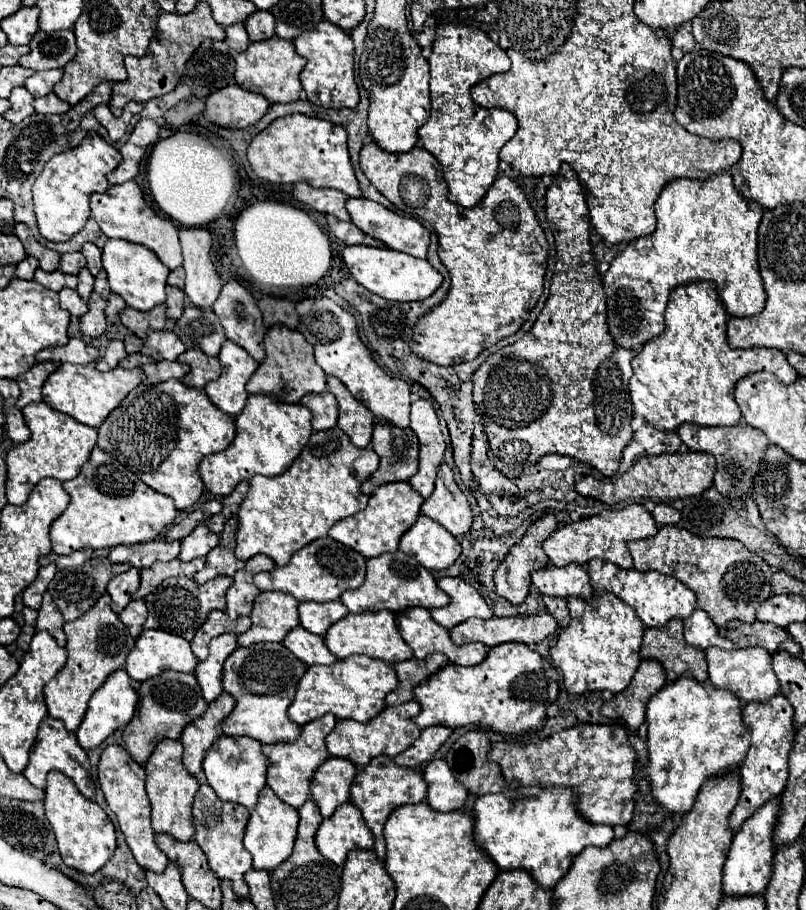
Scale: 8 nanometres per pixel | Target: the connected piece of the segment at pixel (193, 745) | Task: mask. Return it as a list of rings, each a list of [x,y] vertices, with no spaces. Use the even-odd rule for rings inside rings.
[[[223,692],[217,700],[213,700],[207,706],[203,716],[199,716],[197,720],[193,720],[191,724],[185,726],[185,730],[181,734],[181,742],[185,746],[183,764],[185,764],[187,772],[191,772],[193,776],[201,774],[201,770],[203,770],[201,762],[205,758],[205,752],[219,736],[223,736],[221,722],[233,710],[233,706],[235,706],[235,698],[229,696],[227,692]]]

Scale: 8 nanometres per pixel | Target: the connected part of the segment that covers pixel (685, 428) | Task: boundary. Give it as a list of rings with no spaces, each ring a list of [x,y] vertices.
[[[681,424],[681,428],[677,428],[677,434],[689,446],[689,450],[703,450],[715,456],[717,460],[715,486],[723,496],[729,496],[729,498],[751,496],[753,476],[759,472],[759,466],[765,456],[765,448],[769,444],[767,436],[761,430],[749,428],[747,424],[715,426],[715,428],[701,428],[697,424]]]

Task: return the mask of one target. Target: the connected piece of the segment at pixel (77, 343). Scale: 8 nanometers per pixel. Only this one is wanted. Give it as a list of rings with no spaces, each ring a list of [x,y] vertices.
[[[71,338],[65,346],[51,348],[53,362],[73,362],[73,364],[93,364],[99,358],[99,350],[85,342],[83,338]]]

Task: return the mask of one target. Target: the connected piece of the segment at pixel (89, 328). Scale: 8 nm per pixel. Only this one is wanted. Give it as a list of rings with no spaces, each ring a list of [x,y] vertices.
[[[97,292],[91,294],[89,298],[89,312],[85,316],[81,316],[81,322],[79,322],[79,328],[85,336],[101,336],[105,332],[105,306],[107,306],[107,300],[101,298]]]

